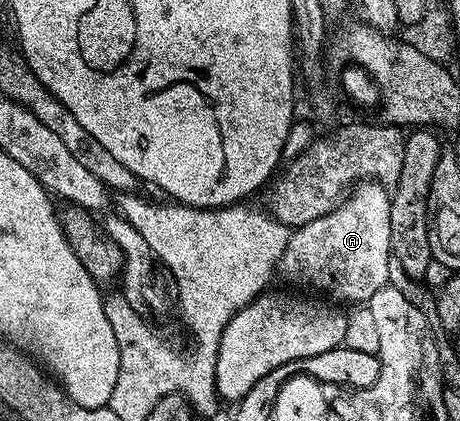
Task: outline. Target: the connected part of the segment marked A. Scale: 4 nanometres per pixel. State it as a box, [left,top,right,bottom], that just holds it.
[280,181,390,307]

